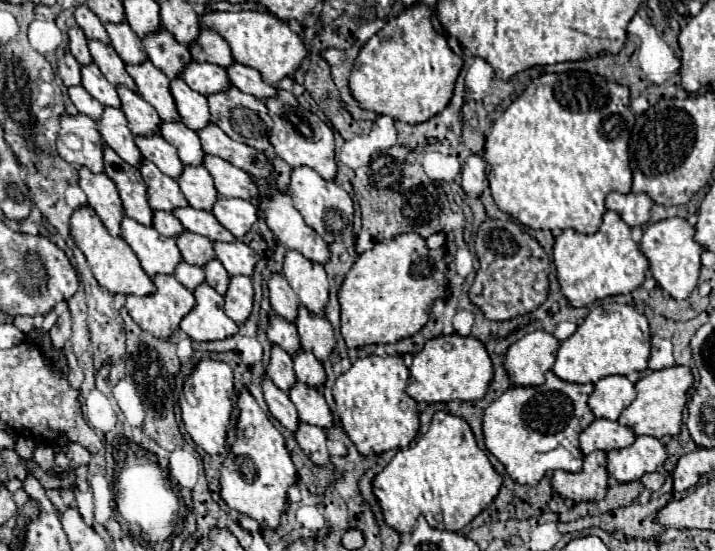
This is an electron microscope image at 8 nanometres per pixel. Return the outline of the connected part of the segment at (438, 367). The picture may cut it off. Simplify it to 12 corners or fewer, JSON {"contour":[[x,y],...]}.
{"contour":[[474,336],[428,340],[406,394],[426,404],[486,394],[492,360]]}

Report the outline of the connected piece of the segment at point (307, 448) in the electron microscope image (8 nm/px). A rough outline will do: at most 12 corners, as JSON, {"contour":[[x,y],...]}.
{"contour":[[300,422],[296,442],[316,466],[330,464],[326,432]]}

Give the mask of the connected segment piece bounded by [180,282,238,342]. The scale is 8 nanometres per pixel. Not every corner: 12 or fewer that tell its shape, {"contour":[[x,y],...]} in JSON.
{"contour":[[206,282],[180,328],[194,342],[224,340],[238,324]]}

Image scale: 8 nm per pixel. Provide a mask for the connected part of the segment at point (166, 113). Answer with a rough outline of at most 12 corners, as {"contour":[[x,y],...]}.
{"contour":[[154,64],[128,66],[138,94],[164,122],[180,122],[170,78]]}

